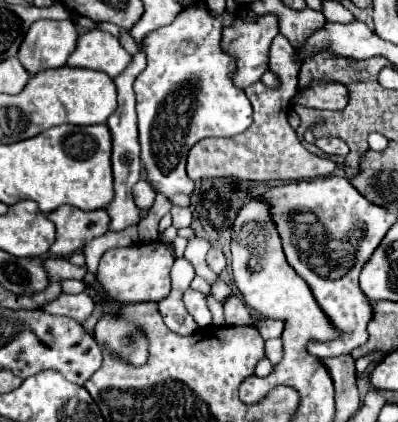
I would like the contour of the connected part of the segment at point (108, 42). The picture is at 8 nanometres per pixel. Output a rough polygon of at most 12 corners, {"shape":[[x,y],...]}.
{"shape":[[103,30],[79,36],[67,64],[115,78],[131,54]]}

